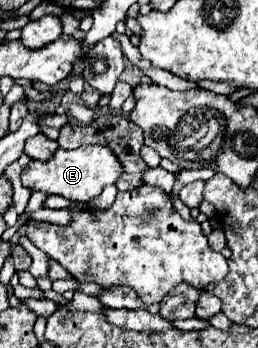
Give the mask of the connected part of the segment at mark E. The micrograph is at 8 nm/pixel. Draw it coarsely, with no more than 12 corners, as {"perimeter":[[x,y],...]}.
{"perimeter":[[103,145],[29,161],[29,191],[79,203],[113,185],[121,165]]}

